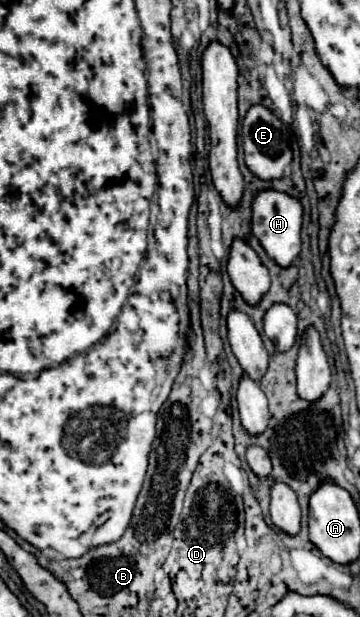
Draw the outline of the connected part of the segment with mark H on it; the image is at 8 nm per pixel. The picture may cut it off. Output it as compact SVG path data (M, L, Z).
M259 191L253 201L253 235L261 241L267 255L281 267L289 267L301 251L301 203L279 191Z

